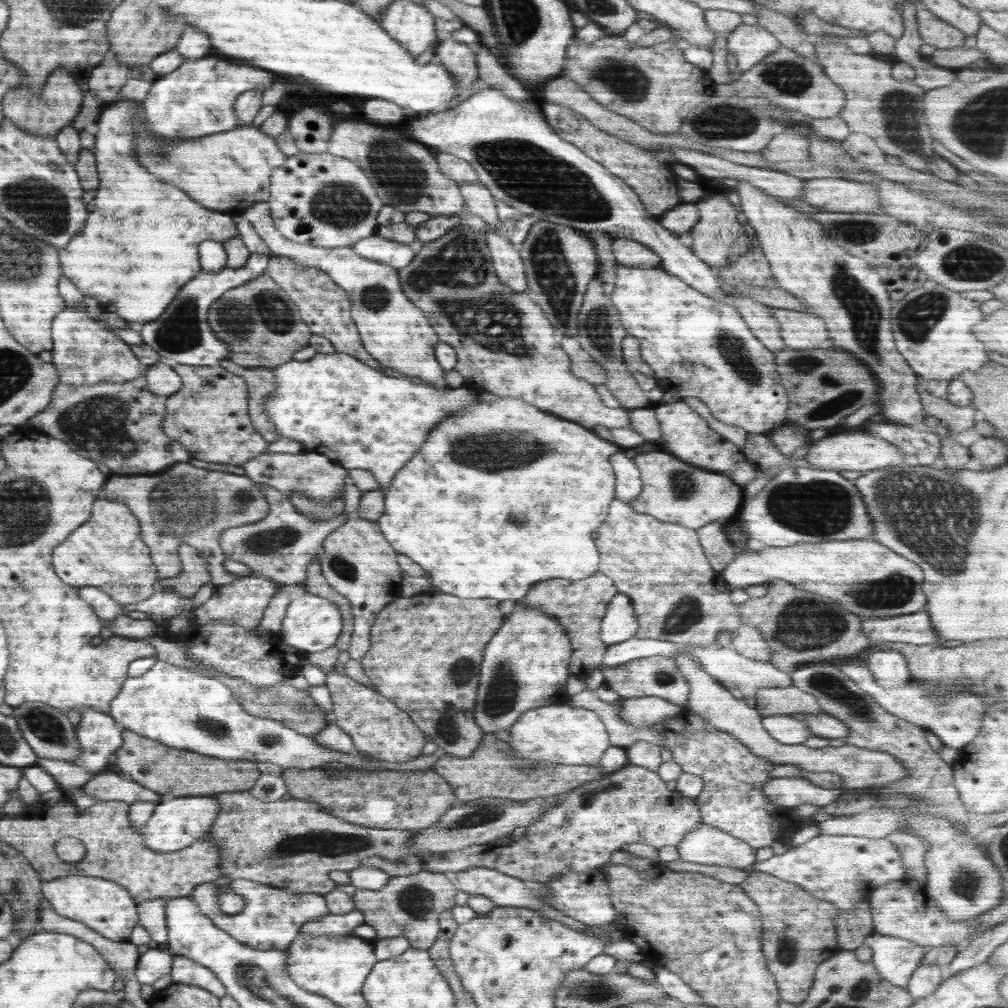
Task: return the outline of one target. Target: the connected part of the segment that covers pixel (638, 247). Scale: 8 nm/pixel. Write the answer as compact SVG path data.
M630 238L613 239L613 253L617 264L630 269L660 268L661 259L648 246L630 240Z

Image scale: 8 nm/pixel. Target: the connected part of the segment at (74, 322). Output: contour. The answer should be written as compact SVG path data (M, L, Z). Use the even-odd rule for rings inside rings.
M65 306L52 320L51 338L53 347L52 364L58 370L58 385L66 384L70 388L98 382L130 382L138 376L145 376L145 367L134 354L132 346L122 342L112 330L100 328L88 314L82 320L82 306Z

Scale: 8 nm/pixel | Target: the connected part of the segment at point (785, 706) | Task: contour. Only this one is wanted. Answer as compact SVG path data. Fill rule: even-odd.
M794 685L784 688L758 688L754 697L756 698L755 708L763 717L794 713L816 714L822 709L812 694Z

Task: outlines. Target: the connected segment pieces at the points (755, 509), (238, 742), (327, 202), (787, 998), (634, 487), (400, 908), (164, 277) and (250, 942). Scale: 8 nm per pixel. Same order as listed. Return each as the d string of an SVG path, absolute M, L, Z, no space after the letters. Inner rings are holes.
M785 466L762 491L744 502L738 519L749 538L766 546L794 546L830 540L872 539L874 523L868 515L862 493L836 470Z
M157 660L144 674L130 677L125 682L124 688L118 693L110 705L109 715L127 730L141 734L145 738L170 746L174 749L188 750L204 757L218 758L222 761L250 761L269 762L282 769L336 769L356 770L358 773L382 773L387 772L382 766L367 764L366 758L371 756L366 752L354 749L352 752L337 752L327 746L321 746L313 736L300 734L290 727L269 718L260 718L250 715L244 707L234 699L234 693L223 681L218 678L200 676L180 666L174 666L169 662Z
M299 152L286 157L270 178L270 217L282 236L301 245L324 248L348 246L377 234L376 216L382 206L371 180L350 159L322 153Z
M752 871L749 876L739 885L746 895L758 905L762 919L762 950L766 958L766 964L770 974L774 974L778 992L780 992L781 1002L790 1002L790 1004L799 1005L807 996L812 983L814 983L814 973L818 965L830 955L841 950L836 942L836 926L834 926L834 917L838 911L832 903L820 900L810 891L801 888L798 884L779 880L767 873Z
M621 451L612 454L608 461L612 464L616 477L615 498L627 503L636 500L642 492L642 479L634 458L624 455Z
M418 872L409 876L390 877L388 882L380 890L356 889L351 896L355 907L364 913L364 922L376 929L376 939L393 936L405 936L410 947L428 950L438 936L439 920L441 912L451 910L455 905L455 896L460 887L452 884L445 874L440 872Z
M119 99L110 105L102 107L100 118L98 118L95 128L95 146L92 150L96 158L96 166L99 174L99 185L96 189L96 196L86 206L89 207L89 218L86 221L85 228L77 234L69 244L60 249L60 260L65 278L72 282L82 292L84 297L96 298L98 302L109 304L112 307L112 312L118 312L119 316L128 324L139 326L148 322L156 321L158 316L166 310L166 306L176 298L176 294L180 292L180 288L195 278L201 272L201 264L199 262L198 245L204 240L215 240L221 243L239 236L236 229L236 221L234 221L234 213L220 212L208 208L204 208L202 203L198 203L188 196L180 188L174 188L174 185L162 184L158 182L154 176L150 176L150 172L146 170L146 166L142 166L142 162L138 162L138 154L134 152L134 122L132 122L132 113L138 111L143 104L128 99Z
M246 880L226 882L225 887L216 887L211 883L197 885L190 893L196 902L200 912L205 914L218 926L246 946L256 950L278 950L287 946L297 937L302 925L312 920L318 920L329 914L324 895L314 894L290 894L286 890L259 884ZM232 891L244 898L244 909L234 914L228 914L218 906L220 893Z

